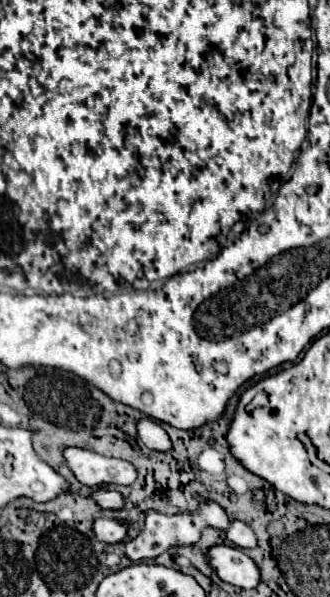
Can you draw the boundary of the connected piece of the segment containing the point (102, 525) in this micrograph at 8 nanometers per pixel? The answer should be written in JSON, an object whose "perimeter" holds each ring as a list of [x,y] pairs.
{"perimeter":[[[101,517],[95,521],[95,537],[107,543],[107,545],[115,545],[115,543],[121,543],[127,535],[127,527],[121,525],[117,519],[107,519],[107,517]]]}

